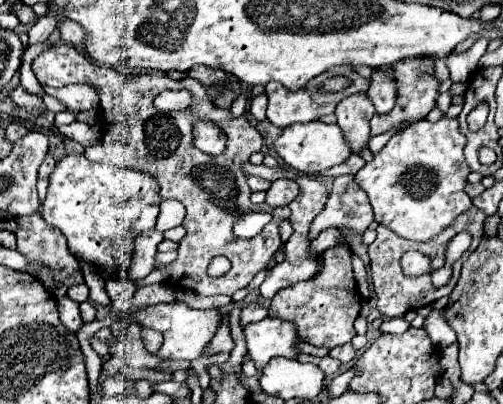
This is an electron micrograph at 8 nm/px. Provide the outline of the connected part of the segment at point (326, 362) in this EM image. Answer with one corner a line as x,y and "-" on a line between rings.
301,354
299,356
299,360
301,362
311,362
311,364
317,364
325,374
335,374
337,370
339,370
339,366
341,366
341,362
339,360
333,360
331,356
323,356
323,358
319,358
319,356
309,356
309,354

